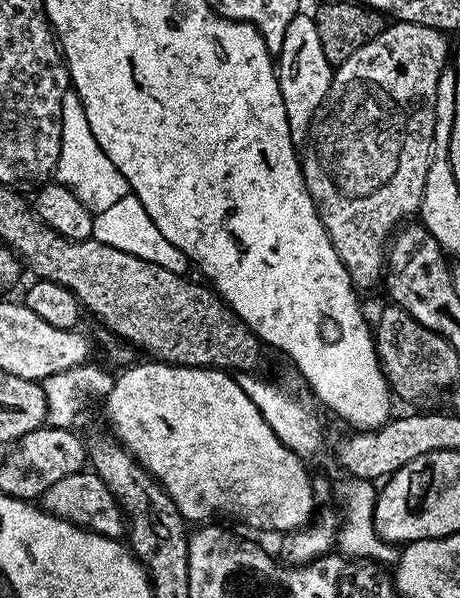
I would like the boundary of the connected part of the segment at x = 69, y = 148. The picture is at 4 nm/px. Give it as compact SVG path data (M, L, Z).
M73 91L66 92L62 104L62 142L56 181L59 185L67 185L76 199L80 199L80 203L84 203L93 214L108 211L112 203L117 203L130 193L130 185L124 175L120 175L116 163L112 163L112 159L104 155L100 143L96 143L96 135L92 135L92 127L88 127L88 115L82 101Z

